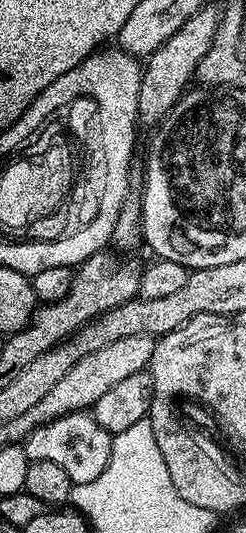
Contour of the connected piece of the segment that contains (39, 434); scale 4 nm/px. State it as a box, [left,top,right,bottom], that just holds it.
[22,410,112,486]

